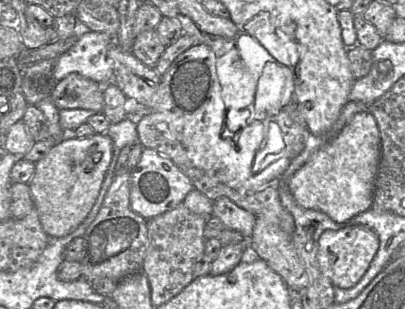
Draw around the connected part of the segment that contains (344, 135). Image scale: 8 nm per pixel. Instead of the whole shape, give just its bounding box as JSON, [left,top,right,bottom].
[290,110,381,223]

